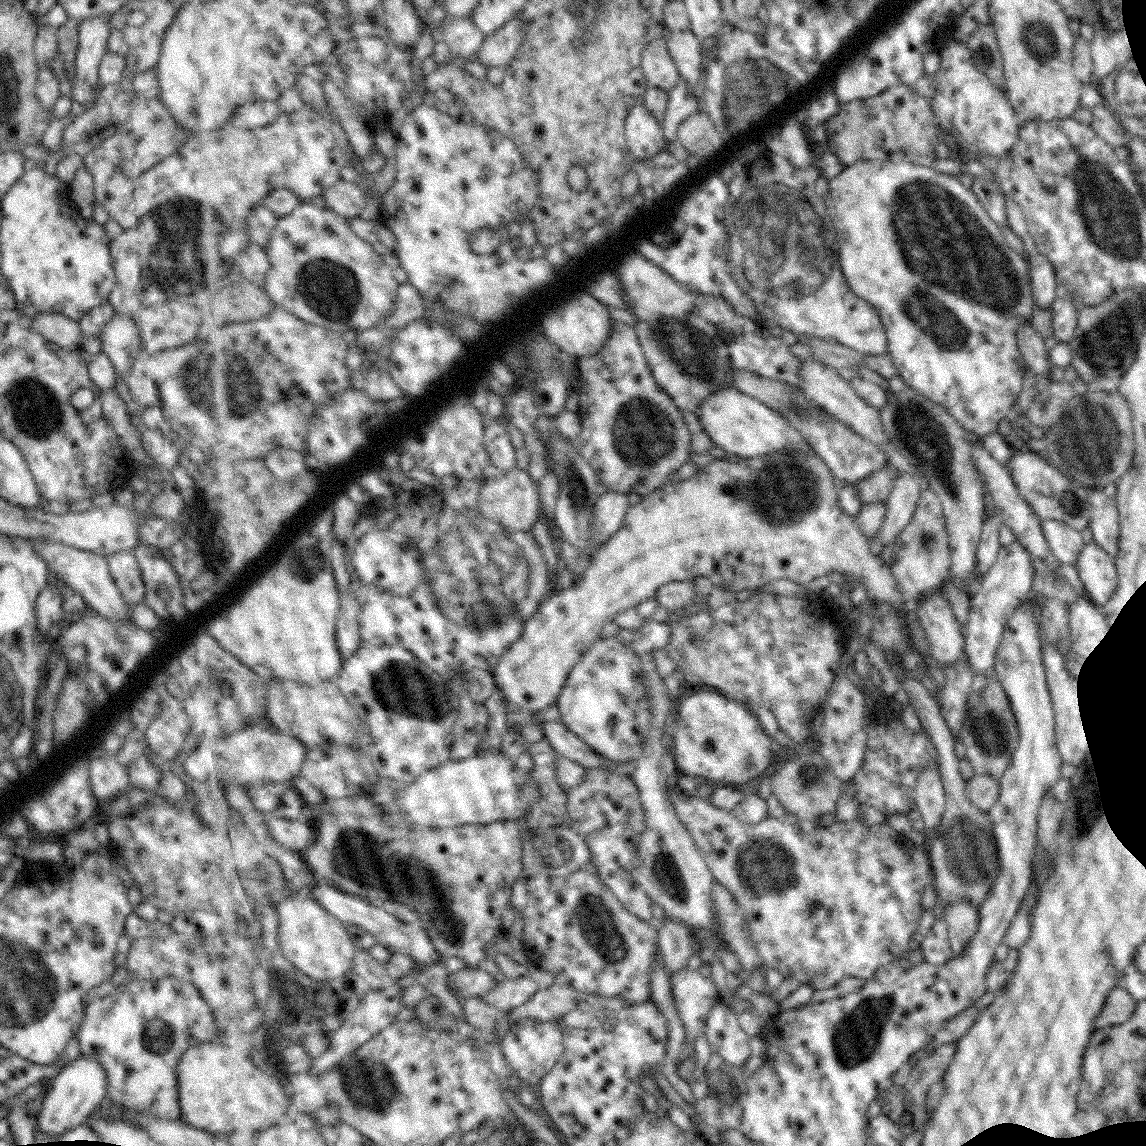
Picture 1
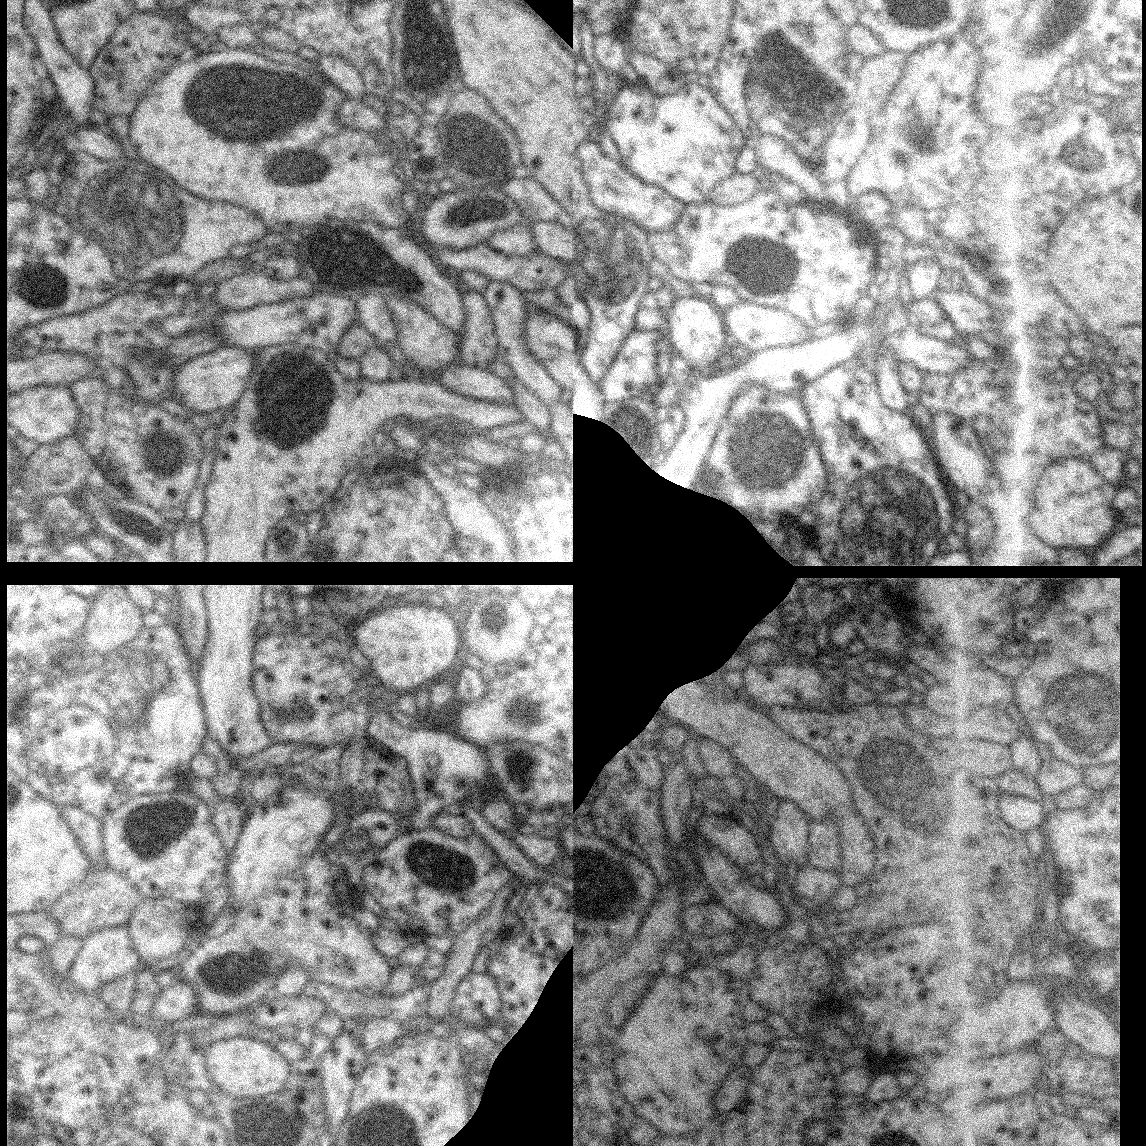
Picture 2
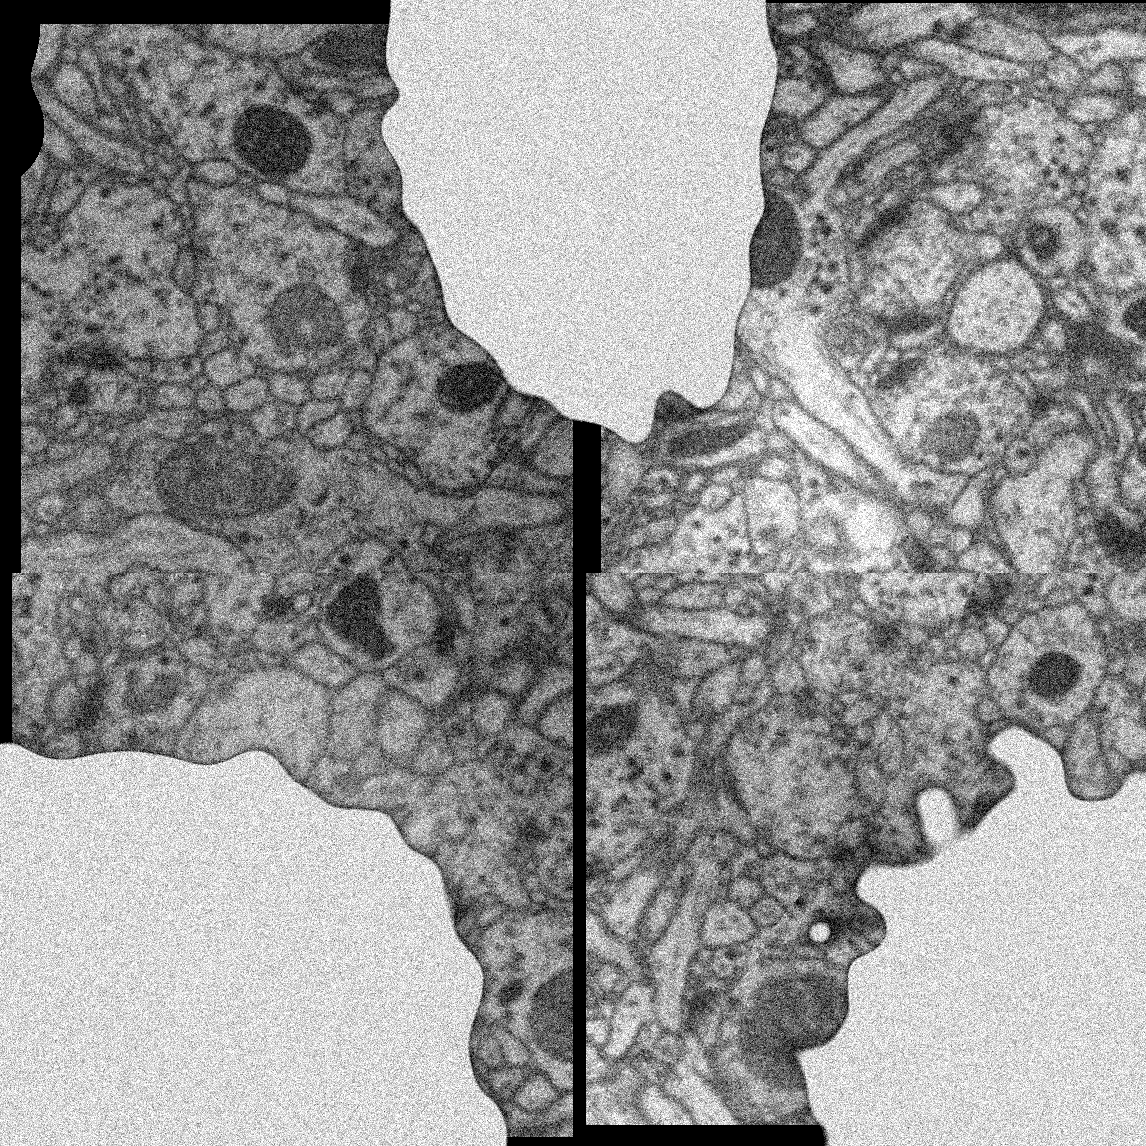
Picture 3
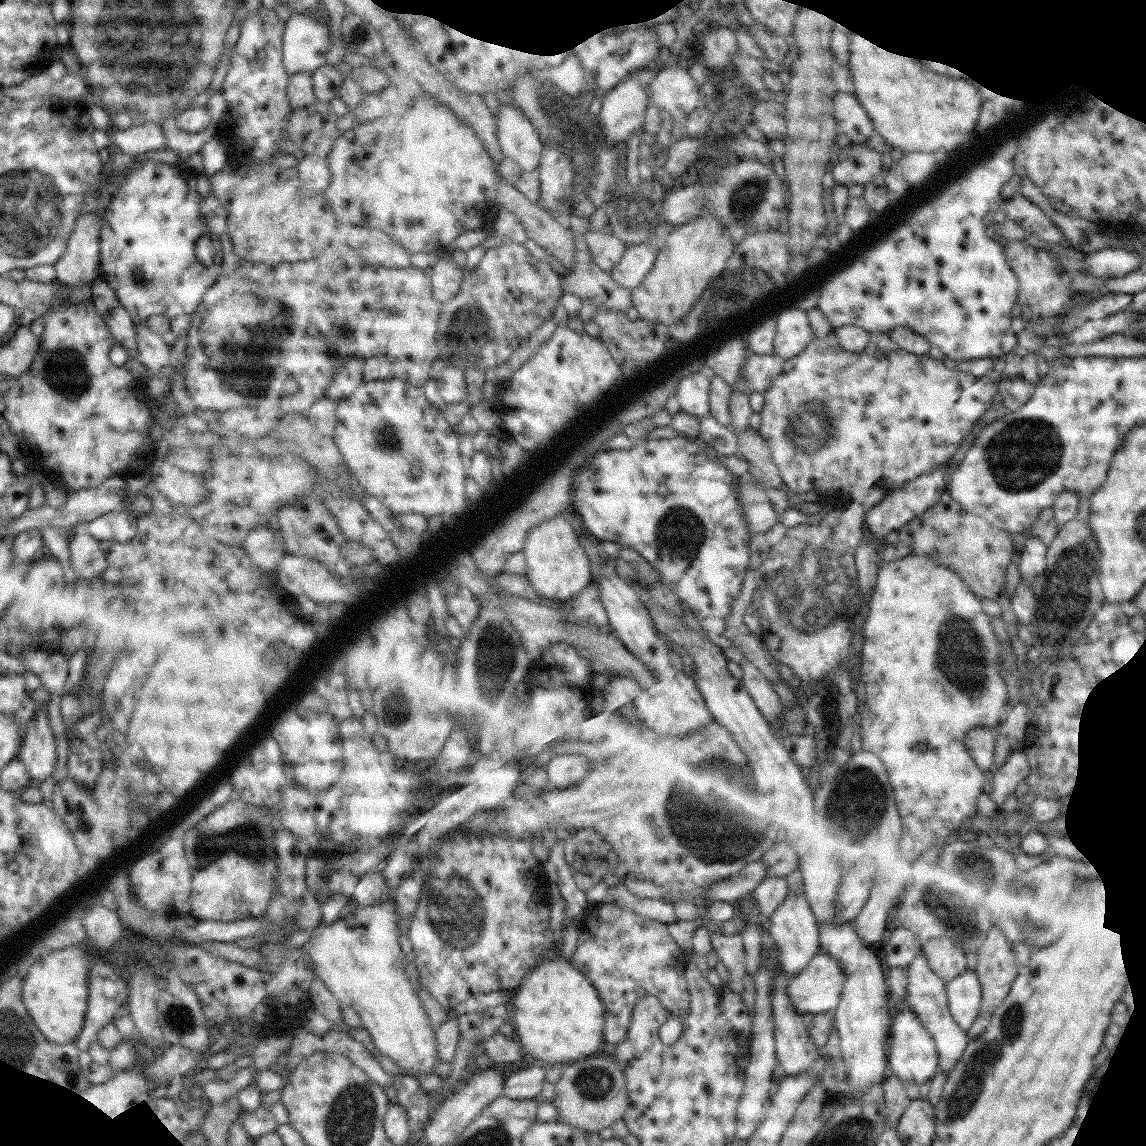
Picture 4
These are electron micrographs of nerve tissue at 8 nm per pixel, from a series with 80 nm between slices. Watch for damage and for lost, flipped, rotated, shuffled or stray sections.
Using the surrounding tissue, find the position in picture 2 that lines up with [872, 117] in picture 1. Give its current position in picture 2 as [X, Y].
[119, 62]

